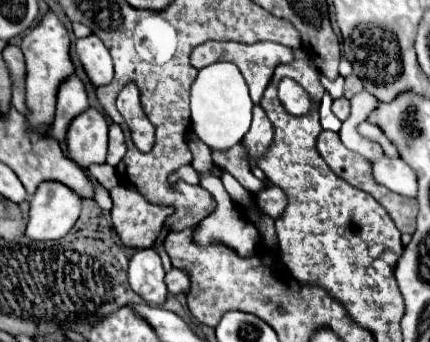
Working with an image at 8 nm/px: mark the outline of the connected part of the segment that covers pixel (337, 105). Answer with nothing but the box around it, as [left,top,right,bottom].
[333,97,349,121]

